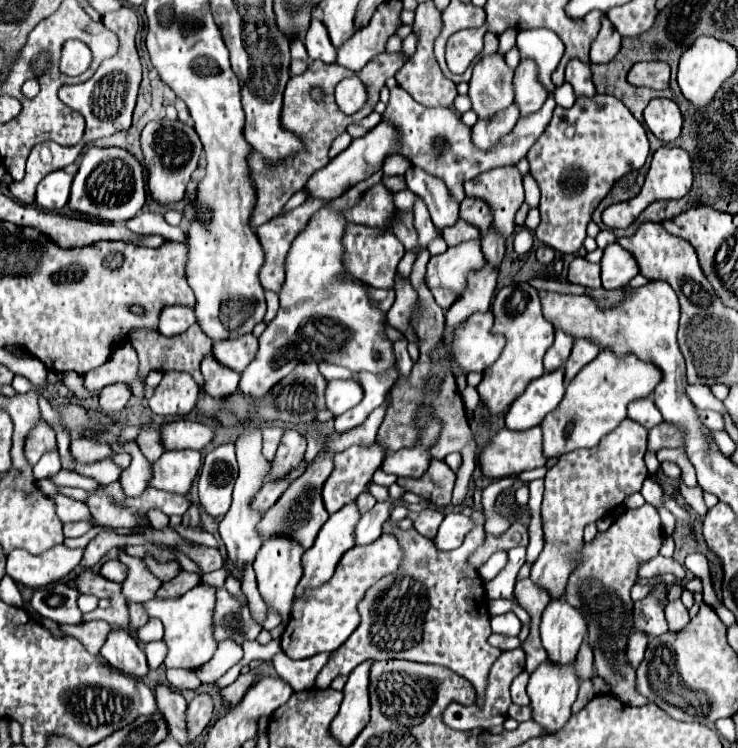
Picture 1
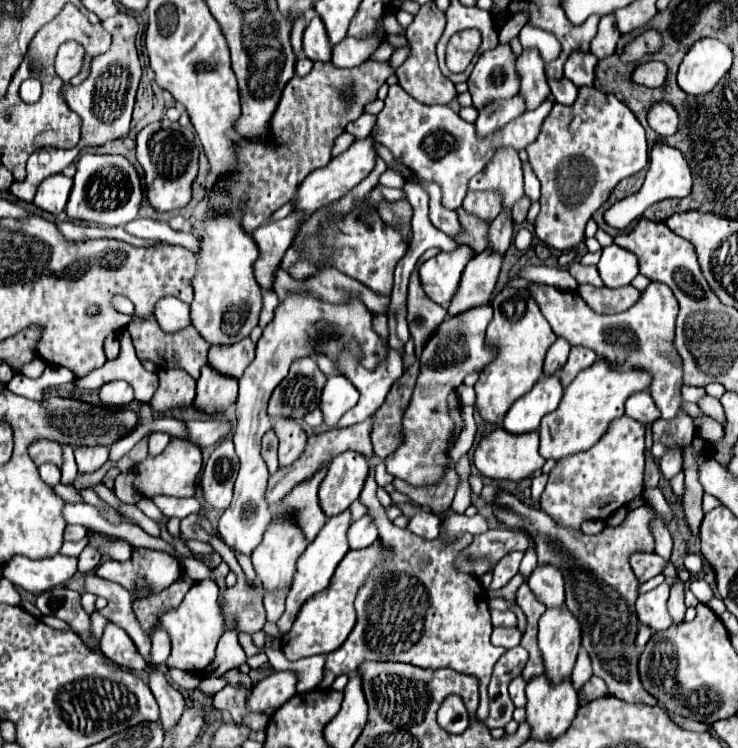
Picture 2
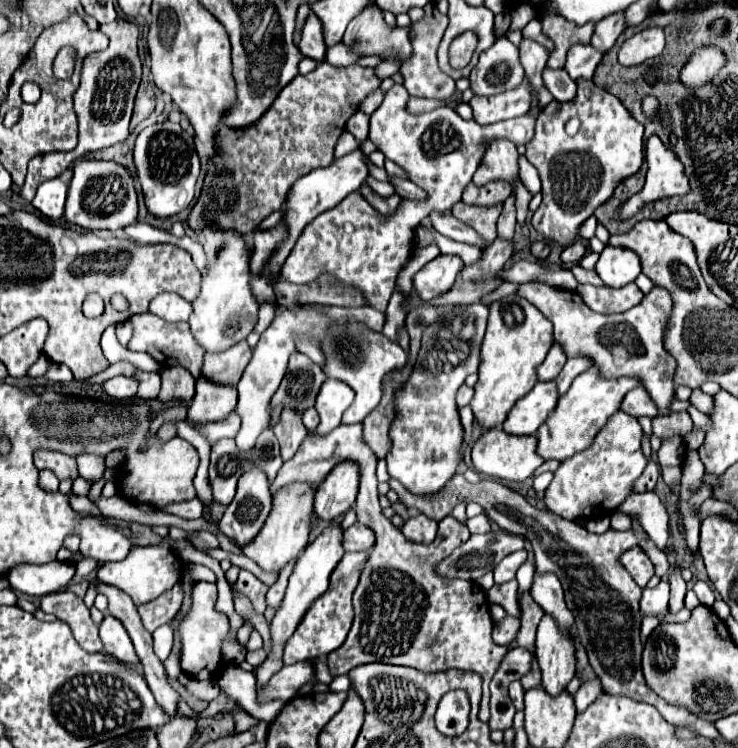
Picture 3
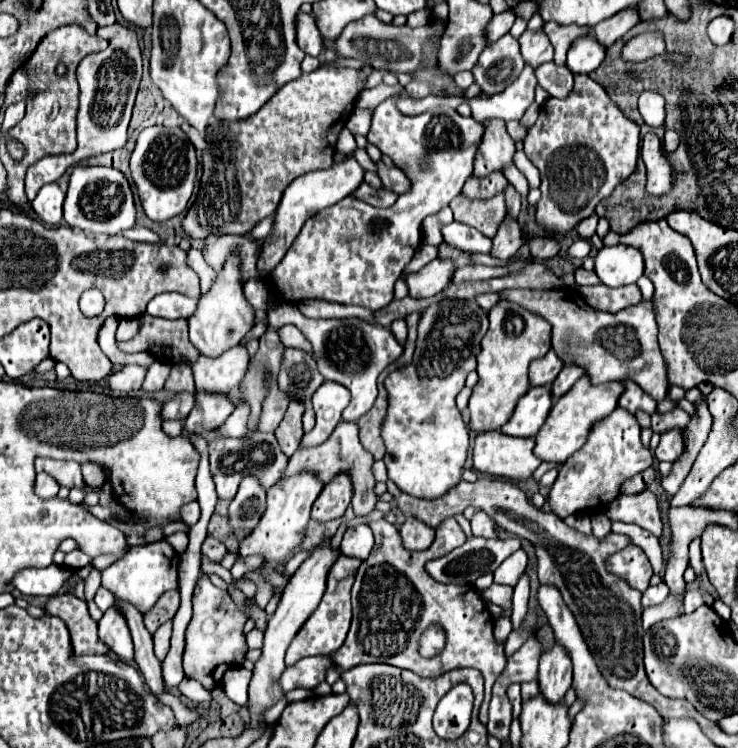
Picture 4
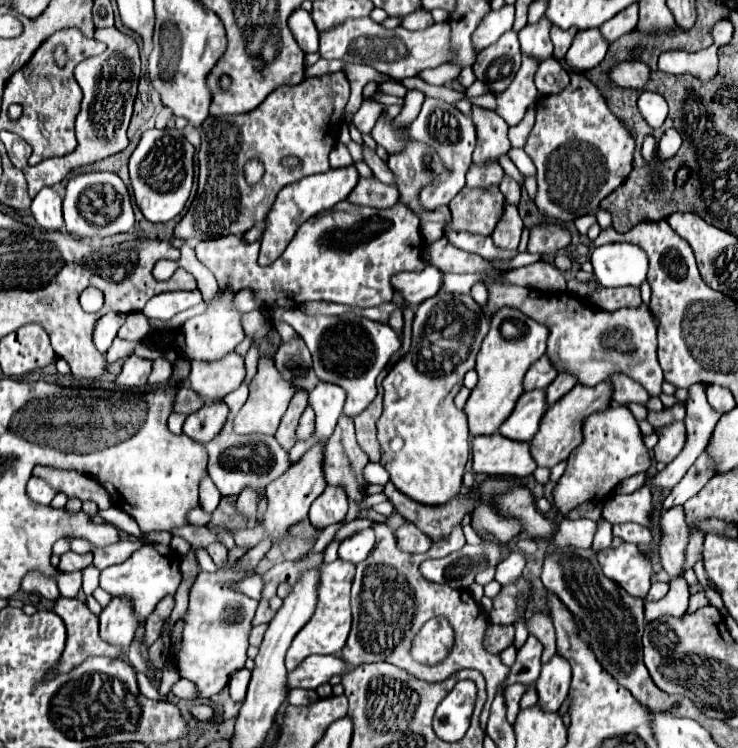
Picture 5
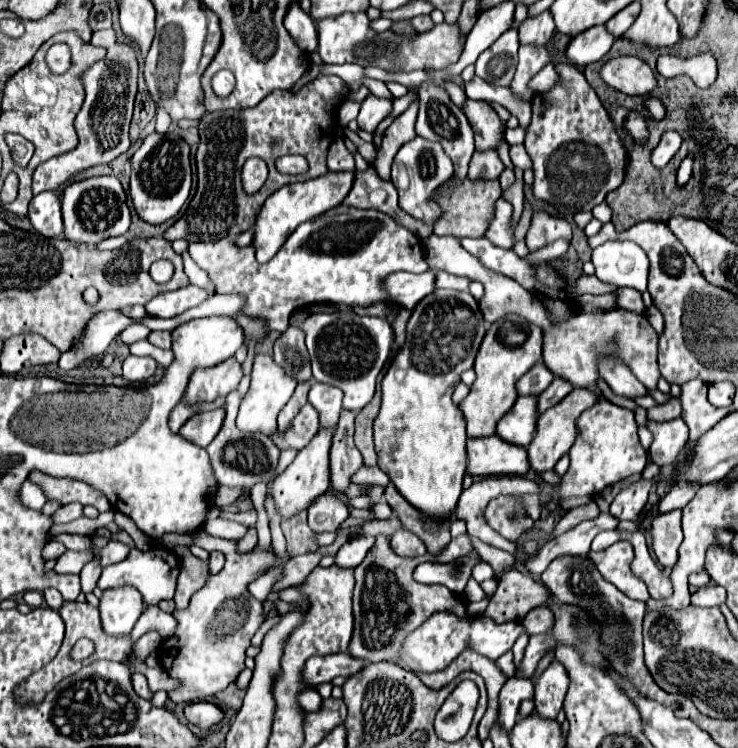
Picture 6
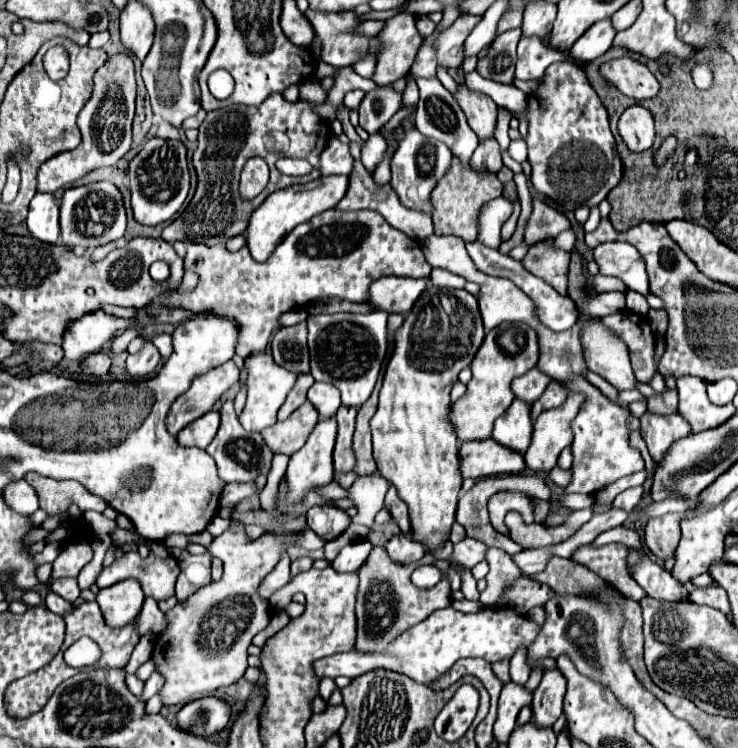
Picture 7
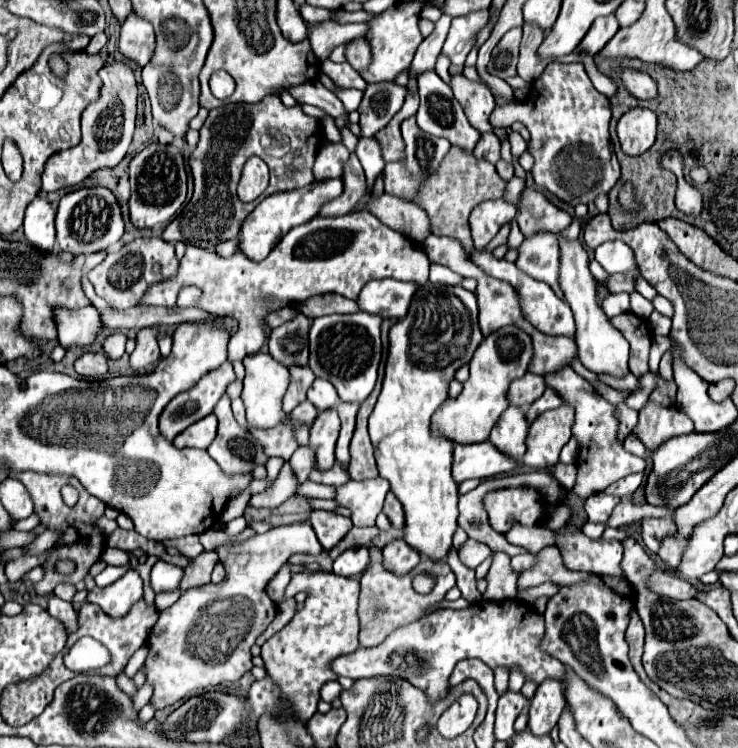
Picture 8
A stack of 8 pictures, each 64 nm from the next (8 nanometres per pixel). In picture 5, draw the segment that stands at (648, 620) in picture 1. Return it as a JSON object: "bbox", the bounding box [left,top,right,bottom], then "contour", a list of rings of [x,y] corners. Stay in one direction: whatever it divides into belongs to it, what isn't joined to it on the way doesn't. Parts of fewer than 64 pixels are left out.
{"bbox":[646,582,668,600],"contour":[[[652,582],[646,600],[660,600],[660,598],[666,596],[666,592],[668,592],[668,584],[666,582]]]}

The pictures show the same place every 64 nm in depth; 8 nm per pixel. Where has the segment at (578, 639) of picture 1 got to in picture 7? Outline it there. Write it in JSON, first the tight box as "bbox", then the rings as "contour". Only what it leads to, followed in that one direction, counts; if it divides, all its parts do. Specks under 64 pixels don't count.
{"bbox":[532,668,566,728],"contour":[[[556,668],[542,676],[540,686],[534,690],[532,720],[538,728],[550,728],[562,714],[562,700],[566,694],[566,682]]]}

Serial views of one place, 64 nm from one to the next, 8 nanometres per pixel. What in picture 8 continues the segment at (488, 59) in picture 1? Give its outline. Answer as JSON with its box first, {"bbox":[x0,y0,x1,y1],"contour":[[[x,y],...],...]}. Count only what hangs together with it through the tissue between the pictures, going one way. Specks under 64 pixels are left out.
{"bbox":[488,28,522,80],"contour":[[[512,28],[504,34],[504,38],[498,42],[498,46],[492,52],[492,60],[488,64],[488,72],[506,80],[510,76],[516,76],[516,64],[520,56],[520,40],[522,40],[522,28]]]}

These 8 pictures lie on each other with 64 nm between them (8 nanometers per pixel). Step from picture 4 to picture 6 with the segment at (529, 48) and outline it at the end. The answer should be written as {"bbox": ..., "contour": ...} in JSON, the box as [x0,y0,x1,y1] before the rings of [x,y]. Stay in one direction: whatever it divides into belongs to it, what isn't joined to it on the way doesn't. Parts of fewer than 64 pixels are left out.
{"bbox":[520,10,554,46],"contour":[[[550,10],[540,12],[538,16],[526,16],[520,24],[520,44],[540,44],[546,46],[554,34],[554,20]]]}

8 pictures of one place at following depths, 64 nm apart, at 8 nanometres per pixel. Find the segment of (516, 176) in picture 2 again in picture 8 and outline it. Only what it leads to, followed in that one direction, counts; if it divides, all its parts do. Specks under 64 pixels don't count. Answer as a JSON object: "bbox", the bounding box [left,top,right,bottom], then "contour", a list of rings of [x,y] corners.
{"bbox":[450,74,496,132],"contour":[[[454,74],[450,80],[450,88],[464,106],[470,124],[478,132],[492,132],[492,126],[488,122],[488,116],[496,108],[492,92],[482,82],[472,82],[464,74]]]}

